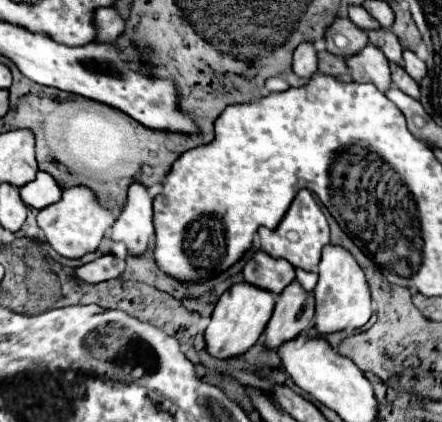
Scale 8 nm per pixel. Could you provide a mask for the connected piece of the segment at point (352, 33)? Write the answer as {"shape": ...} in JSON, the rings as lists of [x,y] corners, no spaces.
{"shape":[[[348,18],[334,20],[330,32],[326,34],[326,50],[342,58],[354,56],[366,44],[368,44],[366,32],[352,24]]]}

